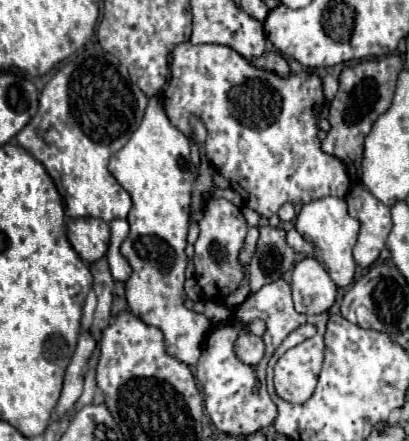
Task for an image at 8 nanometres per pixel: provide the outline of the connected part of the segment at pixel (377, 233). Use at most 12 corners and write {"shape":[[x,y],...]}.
{"shape":[[361,185],[347,193],[361,223],[353,259],[371,267],[393,227],[389,207]]}

